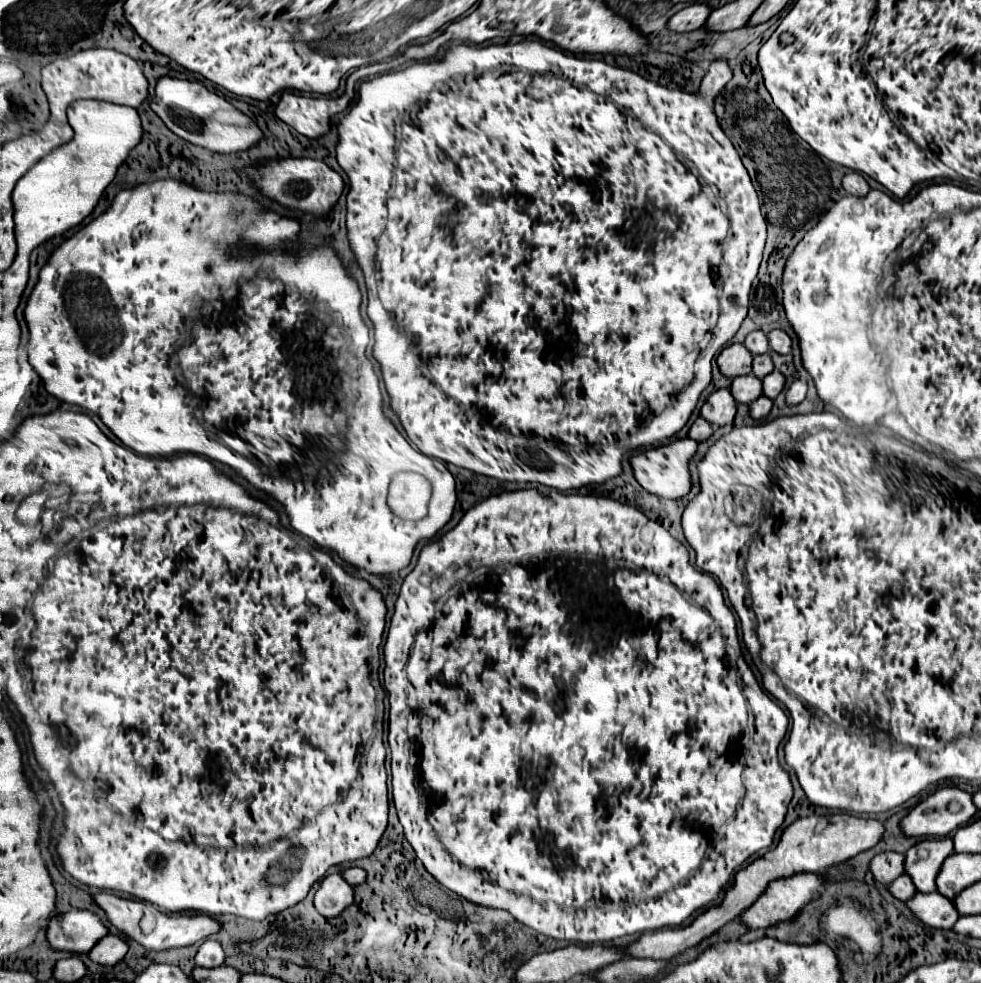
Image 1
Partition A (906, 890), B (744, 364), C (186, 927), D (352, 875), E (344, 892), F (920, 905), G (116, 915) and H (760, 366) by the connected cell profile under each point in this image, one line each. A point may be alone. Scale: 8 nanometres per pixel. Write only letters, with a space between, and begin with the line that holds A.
A
B
C G
D
E
F
H

